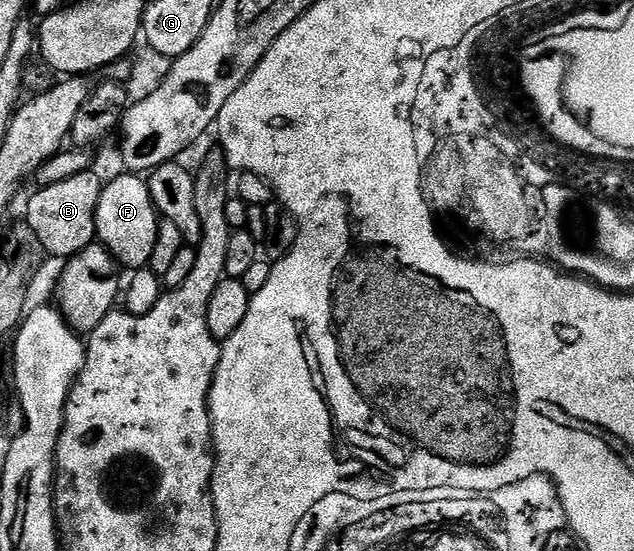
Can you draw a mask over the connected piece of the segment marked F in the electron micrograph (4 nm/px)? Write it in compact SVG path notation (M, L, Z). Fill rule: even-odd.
M139 175L126 176L115 177L104 184L101 199L97 203L95 232L118 264L124 270L134 271L150 266L161 218L155 211L146 180Z

